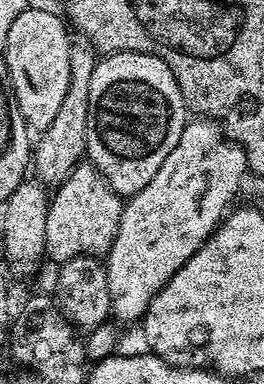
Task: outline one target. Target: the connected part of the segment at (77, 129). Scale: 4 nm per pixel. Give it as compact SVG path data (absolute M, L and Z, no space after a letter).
M84 41L73 43L71 49L71 81L63 106L47 129L36 136L31 147L31 171L46 188L56 189L67 181L67 177L86 158L87 155L87 113L91 95L91 73L95 73L98 56Z

